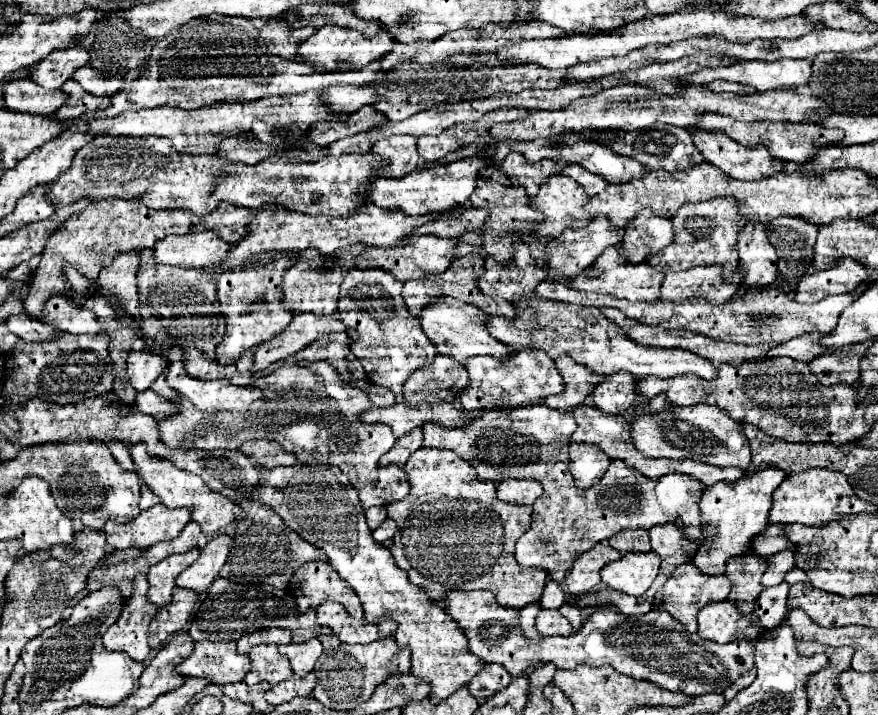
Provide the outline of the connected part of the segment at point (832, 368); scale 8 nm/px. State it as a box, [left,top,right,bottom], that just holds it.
[810,350,860,384]

